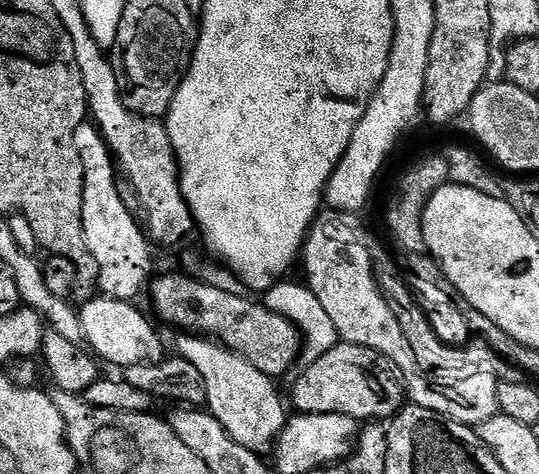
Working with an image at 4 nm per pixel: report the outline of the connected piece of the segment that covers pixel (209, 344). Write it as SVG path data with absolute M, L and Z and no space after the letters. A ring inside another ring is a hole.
M183 334L178 338L178 355L193 362L193 366L197 366L201 373L201 378L205 378L206 411L211 412L213 418L217 418L217 422L225 426L225 430L229 430L229 438L233 438L233 442L241 442L241 446L249 446L249 450L254 452L266 453L266 448L268 451L279 439L281 430L289 419L288 405L285 400L283 405L283 400L275 389L276 381L261 374L257 366L245 362L241 354L208 337Z

